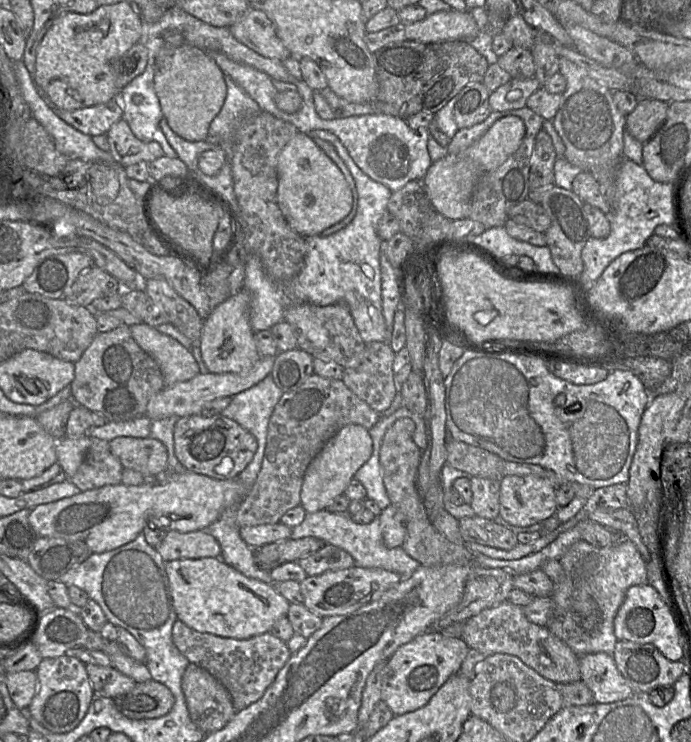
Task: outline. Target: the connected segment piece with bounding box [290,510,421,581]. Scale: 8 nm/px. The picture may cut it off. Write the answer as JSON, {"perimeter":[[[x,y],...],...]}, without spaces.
{"perimeter":[[[321,510],[315,513],[307,513],[303,522],[292,528],[290,538],[302,539],[306,537],[317,538],[325,544],[336,546],[348,552],[358,567],[380,568],[394,572],[401,577],[401,581],[409,579],[421,566],[401,546],[391,549],[385,546],[379,516],[375,517],[369,524],[356,524],[346,512],[331,513],[327,510]]]}

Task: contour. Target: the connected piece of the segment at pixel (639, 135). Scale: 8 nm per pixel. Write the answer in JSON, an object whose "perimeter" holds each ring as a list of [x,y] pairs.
{"perimeter":[[[639,98],[633,111],[625,116],[625,129],[640,143],[644,144],[655,135],[664,123],[668,104],[650,98]]]}

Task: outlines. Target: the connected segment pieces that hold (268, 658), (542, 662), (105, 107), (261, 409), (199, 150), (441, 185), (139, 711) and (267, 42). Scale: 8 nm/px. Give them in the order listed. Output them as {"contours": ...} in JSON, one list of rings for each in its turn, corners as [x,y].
{"contours":[[[[177,620],[173,624],[172,639],[190,663],[206,669],[224,685],[236,712],[257,702],[292,656],[287,643],[269,632],[247,639],[236,639],[202,633]]],[[[508,600],[465,620],[461,638],[469,648],[479,651],[486,657],[496,653],[516,656],[541,676],[553,682],[571,683],[581,680],[579,657],[547,627],[530,622],[523,608]]],[[[39,90],[39,93],[58,117],[76,130],[91,137],[107,134],[110,127],[123,117],[123,107],[119,98],[92,107],[67,111],[55,106],[43,91]]],[[[269,374],[256,385],[232,396],[230,404],[221,412],[222,416],[236,421],[243,428],[249,431],[257,440],[258,448],[254,455],[254,458],[244,469],[244,471],[238,475],[238,480],[247,489],[247,494],[253,487],[261,470],[267,443],[269,420],[273,413],[274,407],[276,406],[282,395],[282,390],[276,386],[273,378]]],[[[163,116],[160,121],[160,128],[172,148],[176,151],[177,157],[181,159],[192,172],[198,168],[199,156],[207,150],[221,149],[217,144],[202,141],[188,141],[176,134],[169,126],[167,119]]],[[[516,116],[498,119],[475,143],[457,154],[448,153],[433,162],[422,179],[425,196],[433,208],[449,220],[468,218],[474,187],[486,172],[500,166],[514,153],[525,134],[523,121]]],[[[154,679],[136,683],[126,693],[113,698],[117,709],[130,719],[151,719],[166,715],[175,703],[172,692]]],[[[251,6],[246,13],[244,13],[234,24],[229,27],[229,29],[237,40],[261,56],[280,61],[285,61],[291,56],[289,50],[284,46],[281,39],[278,37],[272,19],[263,10]]]]}

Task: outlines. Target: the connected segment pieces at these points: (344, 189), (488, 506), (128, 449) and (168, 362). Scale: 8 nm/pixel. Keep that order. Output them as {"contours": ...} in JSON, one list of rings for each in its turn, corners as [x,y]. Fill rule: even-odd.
{"contours":[[[[297,133],[281,150],[277,159],[277,175],[278,175],[278,189],[277,189],[277,204],[286,219],[289,226],[303,237],[319,236],[322,231],[333,226],[344,219],[352,208],[353,197],[351,189],[345,180],[345,177],[335,162],[316,144],[313,138],[306,133]]],[[[470,478],[472,501],[470,503],[476,516],[494,520],[500,510],[500,481],[488,478]]],[[[118,437],[109,442],[109,447],[124,469],[148,476],[164,475],[167,470],[167,448],[157,439]]],[[[146,323],[130,326],[130,333],[139,347],[158,364],[164,387],[187,381],[199,374],[199,367],[190,349],[176,339]]]]}

